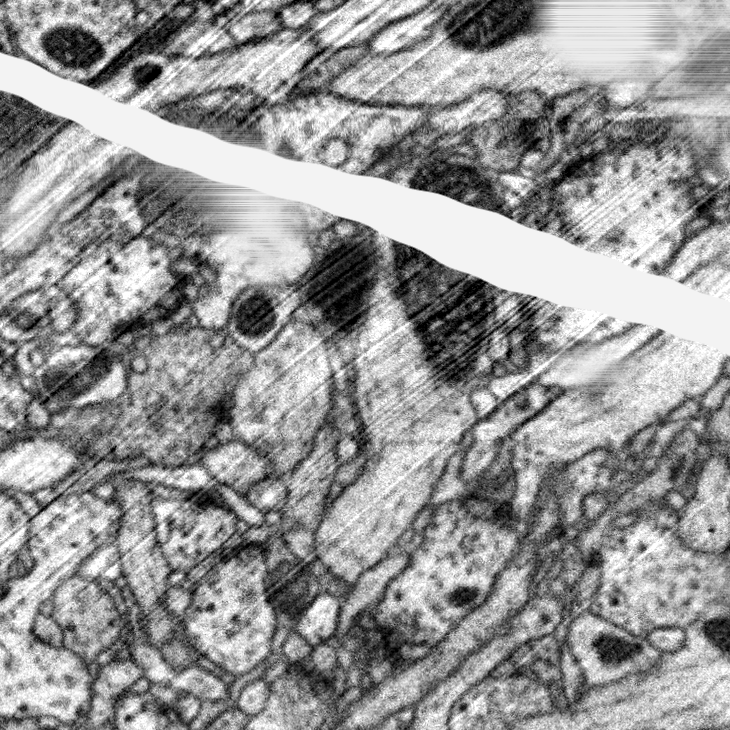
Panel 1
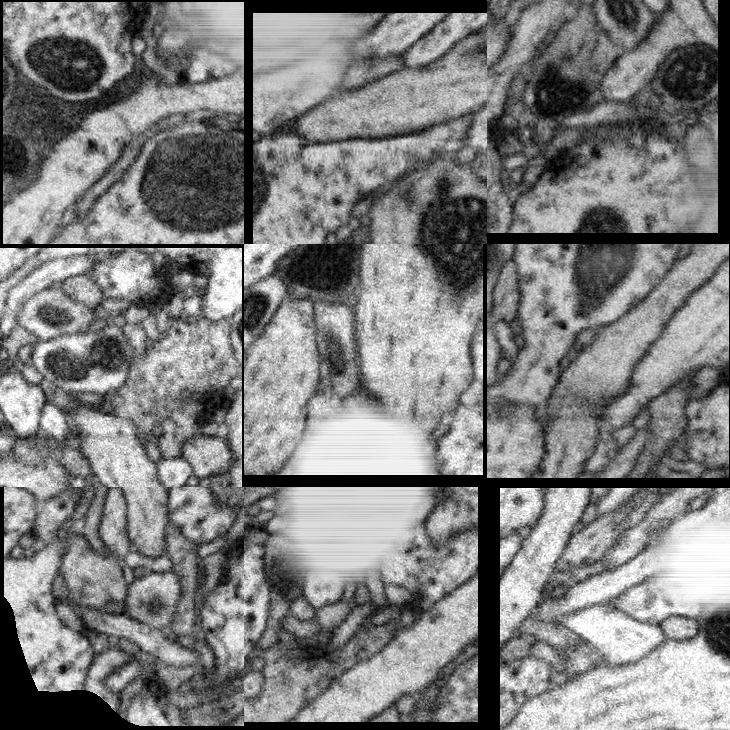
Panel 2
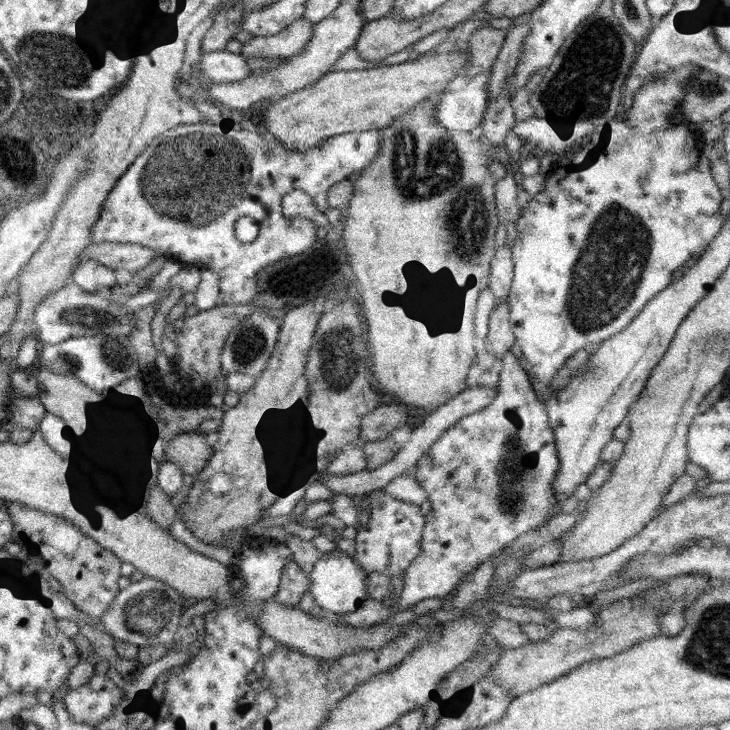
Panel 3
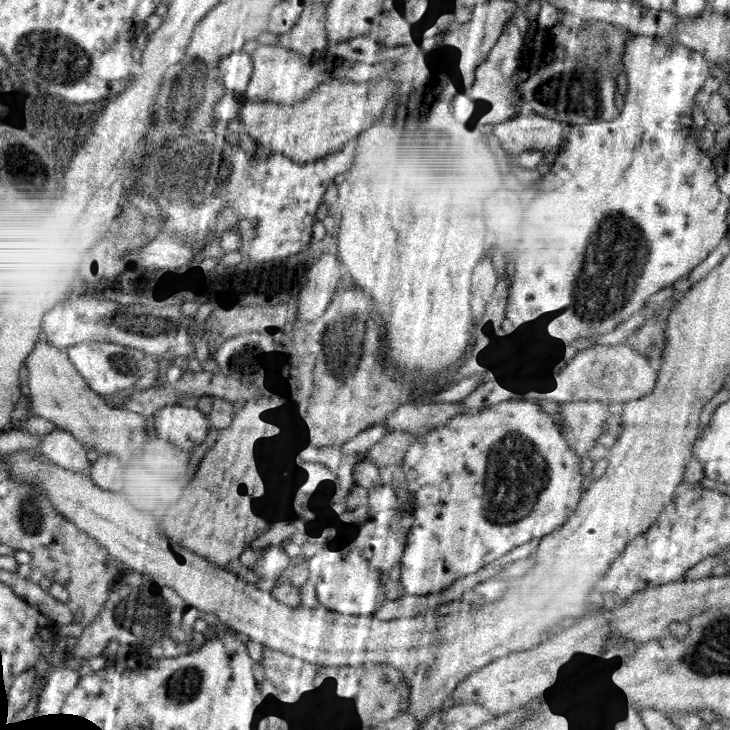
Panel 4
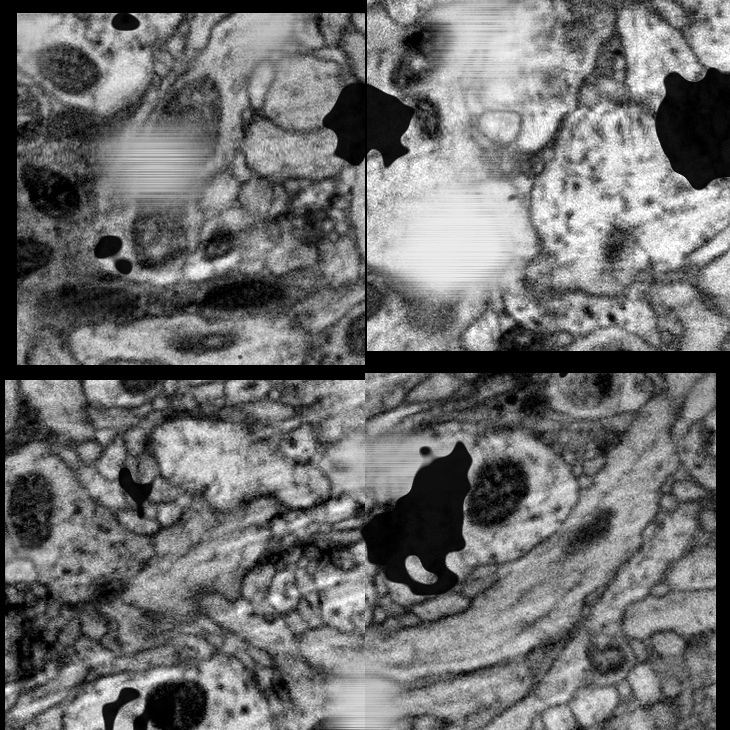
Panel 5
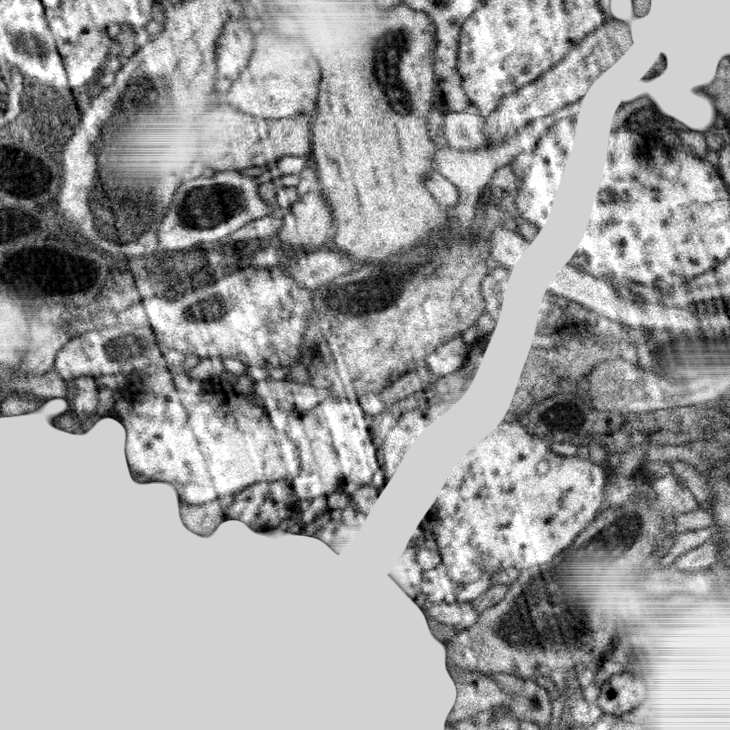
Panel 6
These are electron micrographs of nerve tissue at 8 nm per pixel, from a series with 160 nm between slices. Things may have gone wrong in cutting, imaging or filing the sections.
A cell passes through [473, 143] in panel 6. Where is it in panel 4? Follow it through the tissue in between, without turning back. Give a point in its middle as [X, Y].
[525, 132]

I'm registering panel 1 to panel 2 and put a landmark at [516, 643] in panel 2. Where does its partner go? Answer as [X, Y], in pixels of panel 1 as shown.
[497, 660]

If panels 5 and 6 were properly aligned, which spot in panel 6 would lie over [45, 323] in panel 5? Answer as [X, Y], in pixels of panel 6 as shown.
[2, 294]

